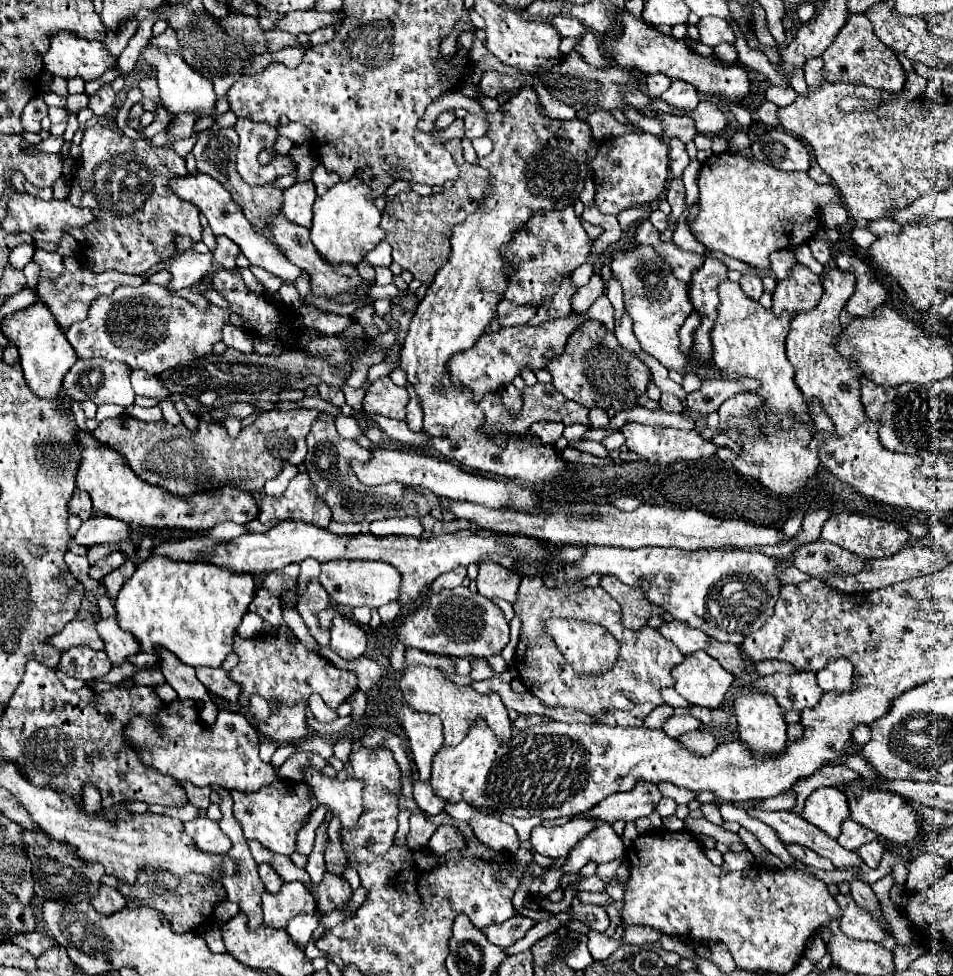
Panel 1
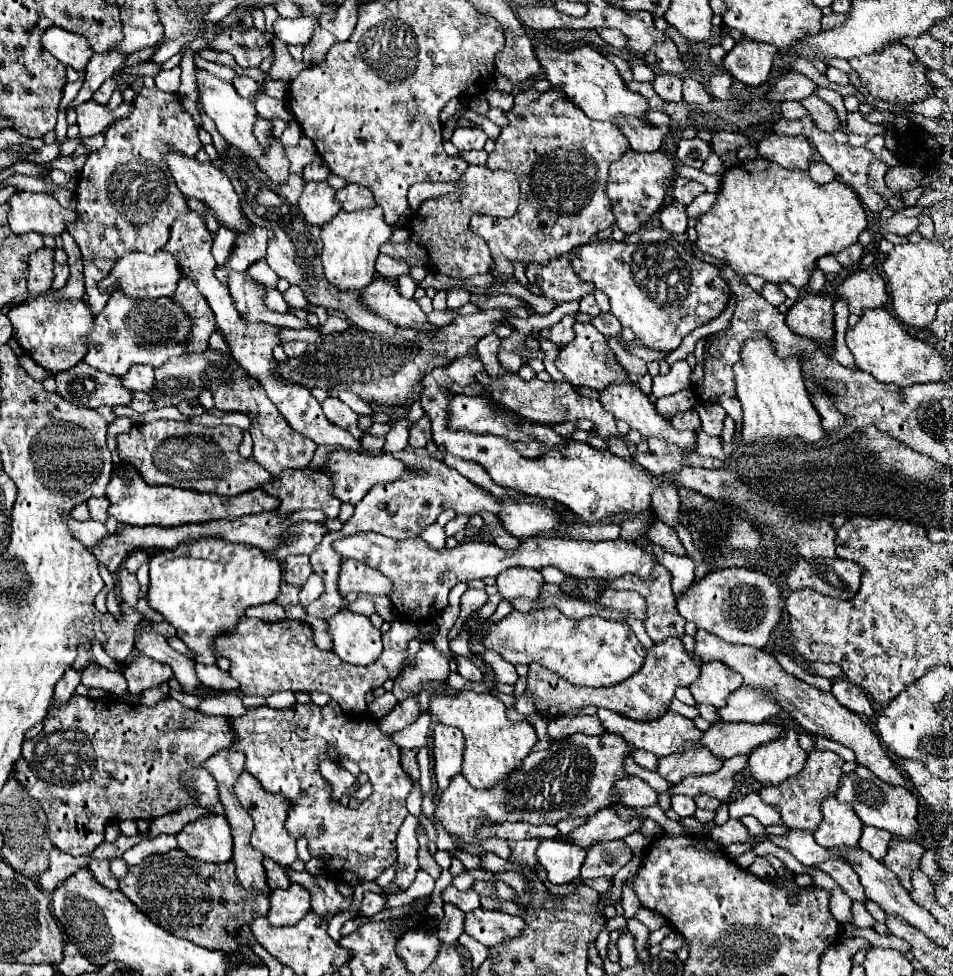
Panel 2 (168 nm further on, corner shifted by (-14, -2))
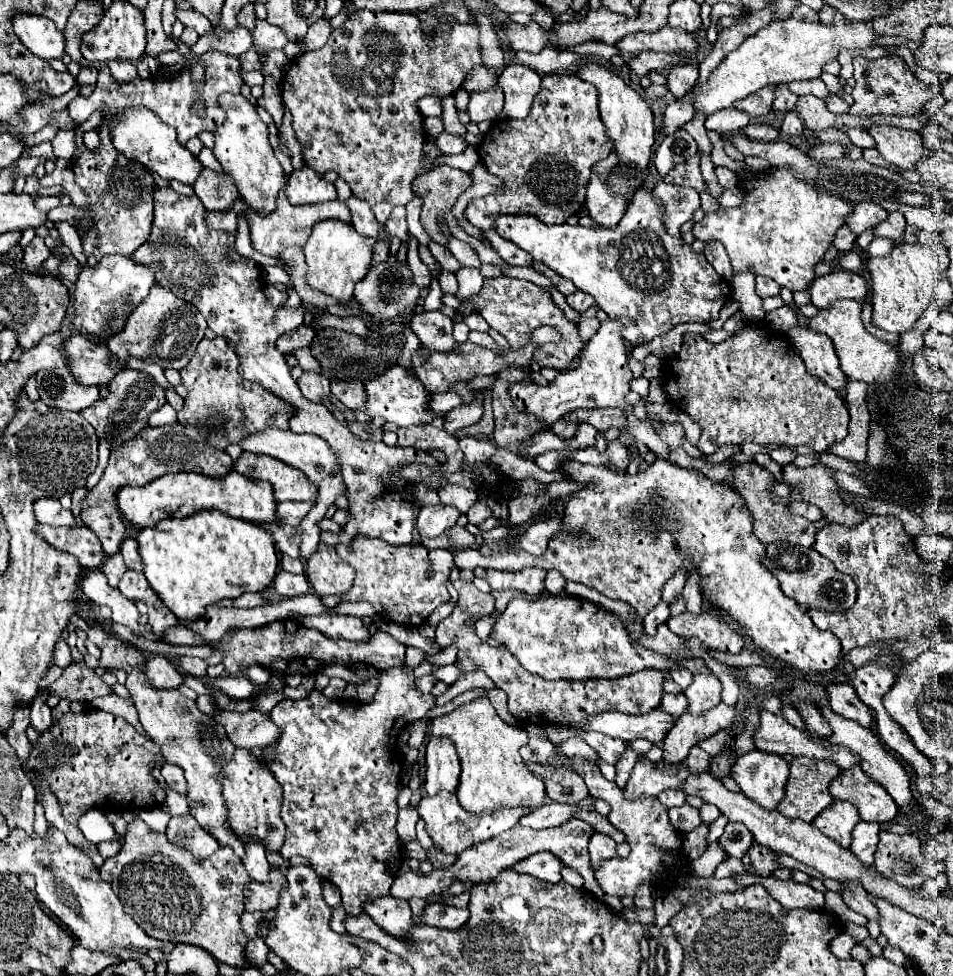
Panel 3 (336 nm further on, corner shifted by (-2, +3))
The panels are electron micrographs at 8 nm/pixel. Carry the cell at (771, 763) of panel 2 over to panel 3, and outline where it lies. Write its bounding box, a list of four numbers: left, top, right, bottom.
[732,749,788,811]

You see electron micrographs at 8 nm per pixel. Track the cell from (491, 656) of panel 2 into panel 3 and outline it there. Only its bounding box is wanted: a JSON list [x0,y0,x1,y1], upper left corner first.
[475,617,496,641]

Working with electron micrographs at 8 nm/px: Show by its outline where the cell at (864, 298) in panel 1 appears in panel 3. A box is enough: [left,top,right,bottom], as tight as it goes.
[808,271,866,309]

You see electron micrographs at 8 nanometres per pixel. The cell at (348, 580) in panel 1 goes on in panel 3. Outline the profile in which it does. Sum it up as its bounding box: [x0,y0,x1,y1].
[306,543,354,595]

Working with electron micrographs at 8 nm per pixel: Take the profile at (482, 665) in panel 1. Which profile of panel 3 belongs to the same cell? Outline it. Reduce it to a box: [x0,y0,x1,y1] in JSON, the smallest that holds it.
[262,667,436,917]

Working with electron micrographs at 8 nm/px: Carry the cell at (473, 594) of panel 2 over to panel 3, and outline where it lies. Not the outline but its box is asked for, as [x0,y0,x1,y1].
[436,579,664,727]

